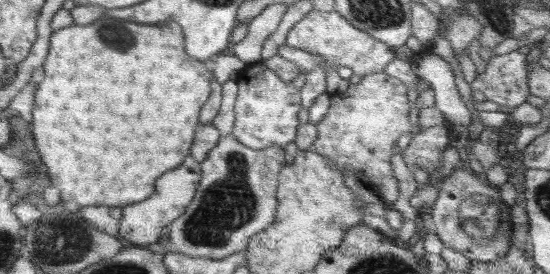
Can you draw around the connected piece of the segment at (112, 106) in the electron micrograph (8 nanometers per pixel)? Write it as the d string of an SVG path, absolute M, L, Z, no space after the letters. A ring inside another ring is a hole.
M105 16L91 24L72 25L58 29L50 36L48 55L41 66L42 79L34 94L32 134L37 140L39 154L49 168L51 182L61 190L63 202L77 202L79 206L121 207L141 202L155 192L155 188L153 188L155 178L165 174L165 170L177 168L189 156L189 148L191 148L191 142L193 142L193 136L195 136L195 128L199 126L197 112L201 112L201 106L205 104L205 100L211 94L212 86L210 84L213 74L205 67L203 61L190 57L186 53L184 47L185 35L178 22L167 21L164 24L165 26L141 26L141 24L133 24L133 22L127 22L124 18L117 18L117 16ZM141 146L147 146L147 148L143 148L145 154L179 154L179 156L139 156L139 154L143 154Z

